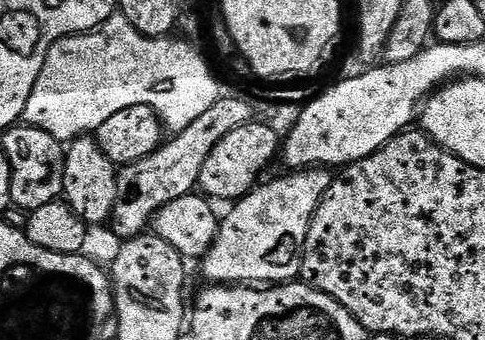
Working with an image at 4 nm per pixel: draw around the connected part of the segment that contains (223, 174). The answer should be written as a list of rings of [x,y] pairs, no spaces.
[[[259,120],[244,124],[228,132],[228,136],[224,136],[224,140],[220,140],[220,144],[216,144],[212,152],[208,152],[208,160],[204,160],[204,168],[200,168],[198,177],[201,193],[219,203],[222,201],[226,202],[225,204],[233,204],[259,185],[263,177],[261,174],[269,168],[270,161],[273,158],[277,159],[279,154],[280,138],[276,132],[272,132]]]

